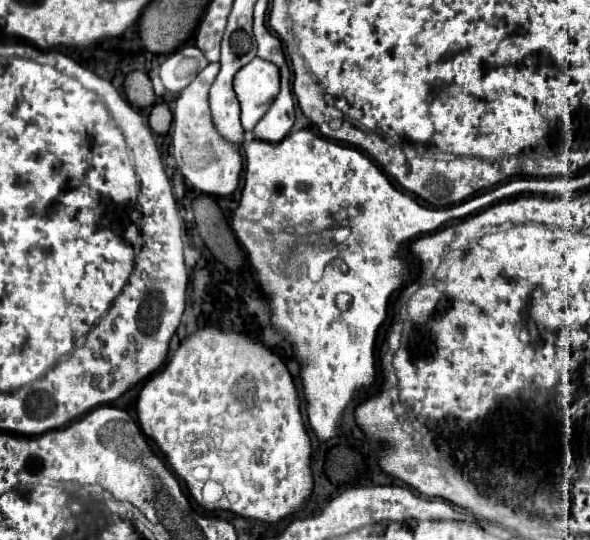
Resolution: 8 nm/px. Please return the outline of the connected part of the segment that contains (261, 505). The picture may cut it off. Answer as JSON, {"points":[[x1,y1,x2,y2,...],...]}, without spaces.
{"points":[[207,327,207,329,193,333,191,337,187,337,181,343,181,347,173,355,171,363,165,365,153,379,149,379,145,383,145,387,139,393,137,413,139,413,139,423,141,423,143,433,159,445,159,449,169,459,169,465,173,467,173,471,185,481,191,497,207,511,233,511,241,517,249,517,249,519,253,517,257,521,265,521,265,523,277,523,283,517,299,511,305,505,307,497,311,495,311,489,313,489,313,479,311,479,311,469,309,469,311,441,309,441,309,435,307,435,307,429,303,423,303,415,299,411,297,389,293,385,293,379,291,379,285,363,275,353,271,353,261,343,257,343,255,339,249,339,241,333,227,333,217,327]]}

